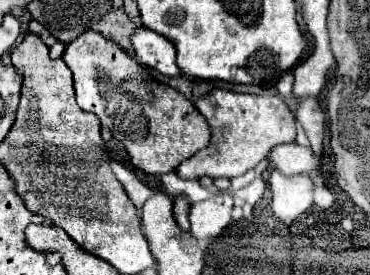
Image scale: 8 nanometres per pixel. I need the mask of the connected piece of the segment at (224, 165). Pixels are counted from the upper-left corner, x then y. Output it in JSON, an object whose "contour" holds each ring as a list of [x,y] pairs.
{"contour":[[[215,88],[205,98],[195,102],[195,108],[205,116],[211,128],[211,142],[193,158],[177,166],[175,174],[185,180],[209,178],[233,178],[255,168],[277,144],[295,140],[295,114],[279,96],[237,94],[231,90]]]}

